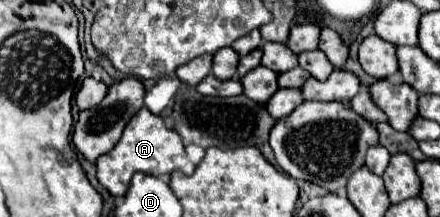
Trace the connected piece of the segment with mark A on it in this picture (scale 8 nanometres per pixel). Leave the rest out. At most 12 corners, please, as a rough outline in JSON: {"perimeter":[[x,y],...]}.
{"perimeter":[[140,108],[112,152],[98,182],[124,196],[136,172],[192,174],[182,138]]}

